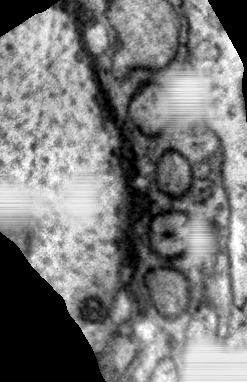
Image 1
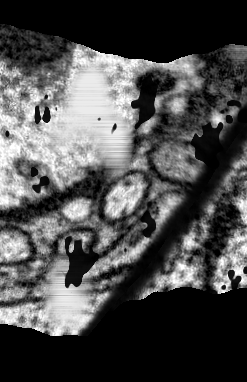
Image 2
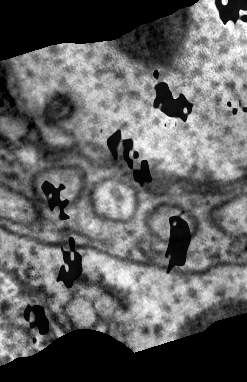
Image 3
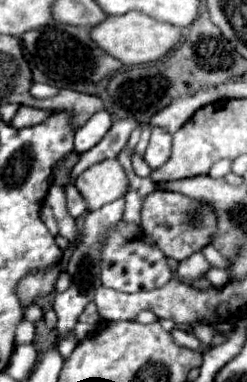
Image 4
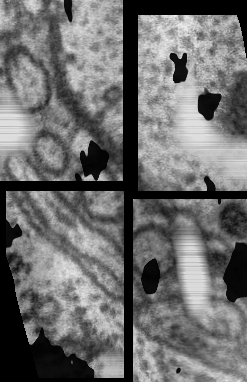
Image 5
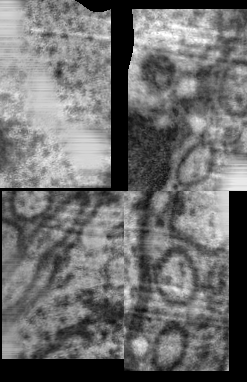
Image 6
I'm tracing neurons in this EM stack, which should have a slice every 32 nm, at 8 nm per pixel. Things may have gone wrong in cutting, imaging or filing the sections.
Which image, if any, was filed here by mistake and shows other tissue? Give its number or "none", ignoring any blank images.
4

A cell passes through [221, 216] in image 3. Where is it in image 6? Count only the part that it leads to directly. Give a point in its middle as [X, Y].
[176, 277]

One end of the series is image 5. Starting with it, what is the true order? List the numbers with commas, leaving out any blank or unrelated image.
5, 2, 6, 1, 3

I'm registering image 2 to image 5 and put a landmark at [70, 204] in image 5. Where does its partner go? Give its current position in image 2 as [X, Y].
[117, 237]

